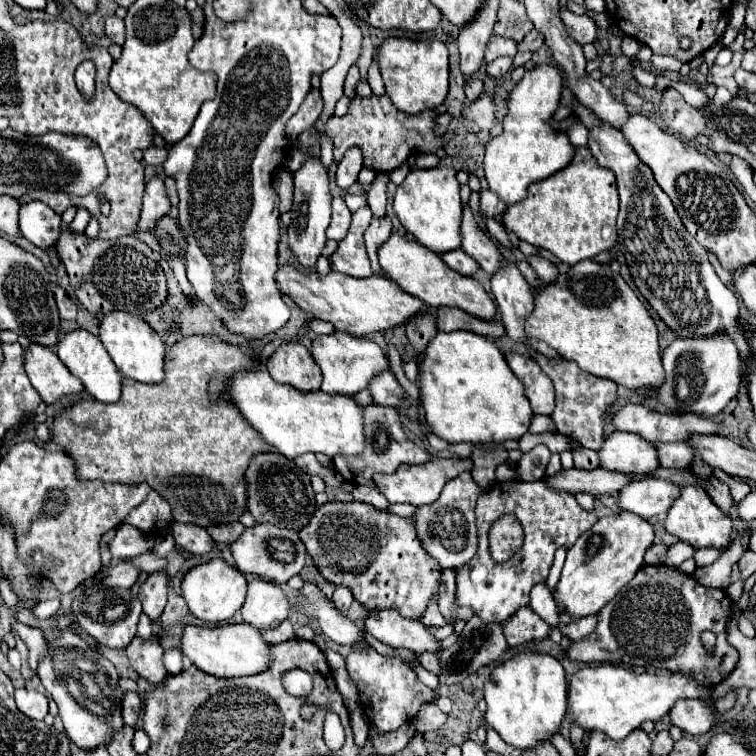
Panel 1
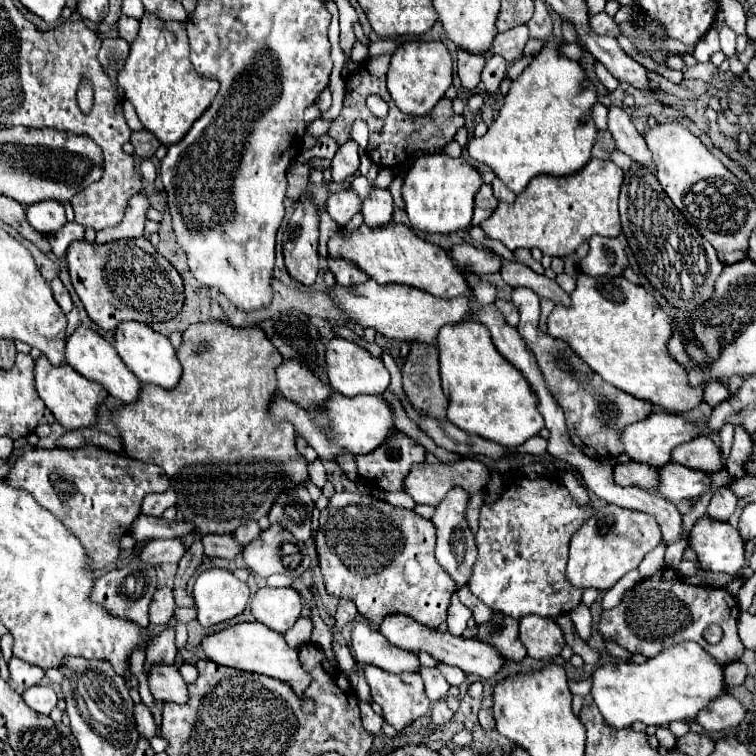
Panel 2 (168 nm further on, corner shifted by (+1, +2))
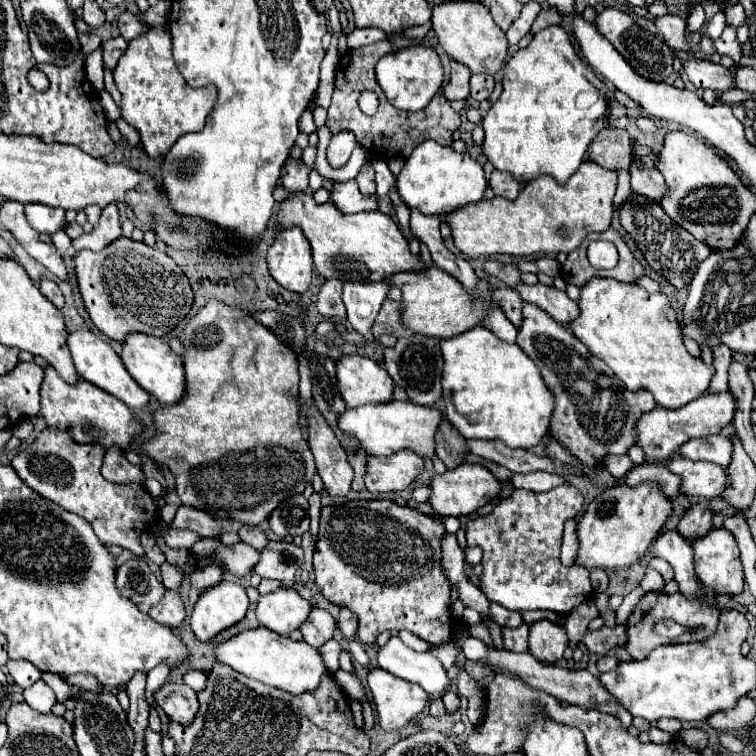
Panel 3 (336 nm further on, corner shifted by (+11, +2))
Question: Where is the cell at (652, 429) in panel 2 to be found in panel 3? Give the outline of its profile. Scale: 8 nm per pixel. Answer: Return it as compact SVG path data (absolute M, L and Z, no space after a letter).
M708 392L708 394L702 394L700 398L688 402L686 406L680 406L676 410L656 406L652 412L644 414L638 420L636 444L646 452L648 462L664 462L670 458L670 454L674 450L680 448L680 444L686 444L692 438L718 434L722 428L726 428L734 420L734 410L736 410L736 402L734 402L732 392L724 392L724 394Z

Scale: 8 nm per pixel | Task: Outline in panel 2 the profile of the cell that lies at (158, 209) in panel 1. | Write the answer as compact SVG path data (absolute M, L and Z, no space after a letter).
M138 192L130 198L126 214L122 222L114 228L104 228L96 234L96 242L104 244L110 240L122 240L122 238L140 238L144 236L144 224L146 224L146 212L150 210L150 200L144 192Z

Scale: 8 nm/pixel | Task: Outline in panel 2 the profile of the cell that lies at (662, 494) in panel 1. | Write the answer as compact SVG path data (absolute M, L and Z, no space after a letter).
M670 462L666 464L666 468L658 468L658 486L654 490L662 498L676 504L684 498L696 498L704 494L708 486L710 486L710 478L702 470L694 470Z

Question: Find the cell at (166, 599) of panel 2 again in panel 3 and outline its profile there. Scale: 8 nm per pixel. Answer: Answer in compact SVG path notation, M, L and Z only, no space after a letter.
M166 590L164 598L148 614L156 622L160 622L164 626L170 626L170 628L180 628L184 618L186 618L184 602L182 602L180 594L174 592L174 590Z

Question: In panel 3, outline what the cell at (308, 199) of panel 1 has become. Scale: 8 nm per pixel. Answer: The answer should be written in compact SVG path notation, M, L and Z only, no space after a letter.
M300 228L278 232L268 248L268 268L274 280L290 292L304 294L312 280L312 256Z

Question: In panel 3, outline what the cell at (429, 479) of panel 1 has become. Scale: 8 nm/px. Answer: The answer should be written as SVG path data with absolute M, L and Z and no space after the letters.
M462 464L454 470L448 470L446 474L438 474L434 476L432 484L432 496L430 496L430 506L434 508L434 512L438 512L440 516L468 516L472 512L476 512L478 508L486 506L488 502L492 502L494 498L498 498L500 494L500 480L488 472L484 466L478 464Z

